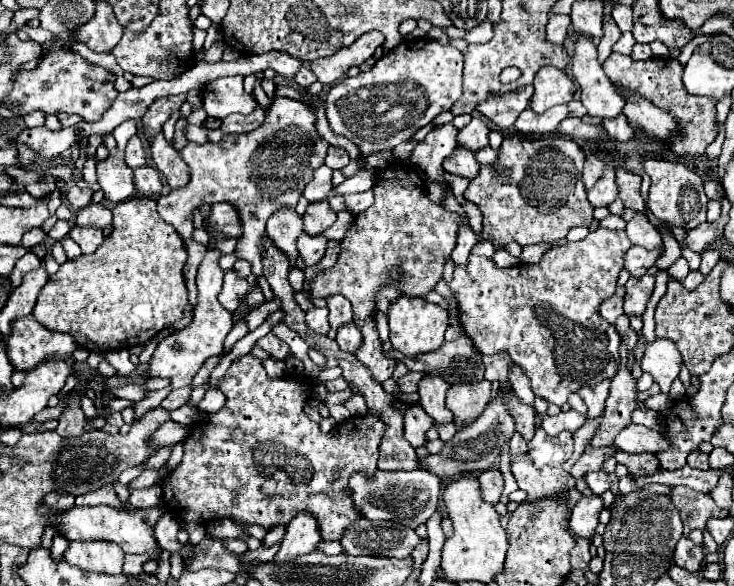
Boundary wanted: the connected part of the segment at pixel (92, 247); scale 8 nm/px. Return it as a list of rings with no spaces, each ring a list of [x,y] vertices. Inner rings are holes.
[[[74,226],[68,236],[82,248],[82,254],[90,254],[96,252],[96,248],[102,244],[104,234],[100,228],[88,228],[88,226]]]

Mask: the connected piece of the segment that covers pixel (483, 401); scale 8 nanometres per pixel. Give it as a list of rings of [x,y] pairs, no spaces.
[[[482,380],[476,384],[456,382],[448,390],[446,406],[454,412],[454,424],[458,428],[472,424],[490,400],[490,382]]]

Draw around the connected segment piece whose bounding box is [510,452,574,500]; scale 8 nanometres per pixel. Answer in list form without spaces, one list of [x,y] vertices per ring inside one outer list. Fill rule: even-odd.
[[[520,454],[514,456],[510,462],[512,474],[520,486],[530,498],[544,500],[544,498],[560,498],[568,490],[574,488],[574,478],[562,468],[536,468],[532,456]]]

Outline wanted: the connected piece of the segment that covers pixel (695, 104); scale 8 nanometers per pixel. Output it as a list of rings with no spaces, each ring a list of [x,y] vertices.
[[[612,52],[608,60],[604,62],[604,72],[606,76],[614,82],[614,86],[624,86],[628,90],[634,90],[648,98],[654,106],[662,110],[670,110],[676,118],[678,124],[682,126],[680,134],[676,138],[671,138],[668,142],[652,140],[644,136],[642,132],[635,132],[635,137],[640,140],[658,142],[665,148],[670,148],[678,156],[700,156],[704,154],[706,146],[716,140],[718,136],[718,126],[716,126],[716,100],[706,98],[706,96],[692,96],[686,92],[682,84],[682,64],[676,58],[648,58],[648,60],[632,60],[630,56],[622,56],[618,52]]]

